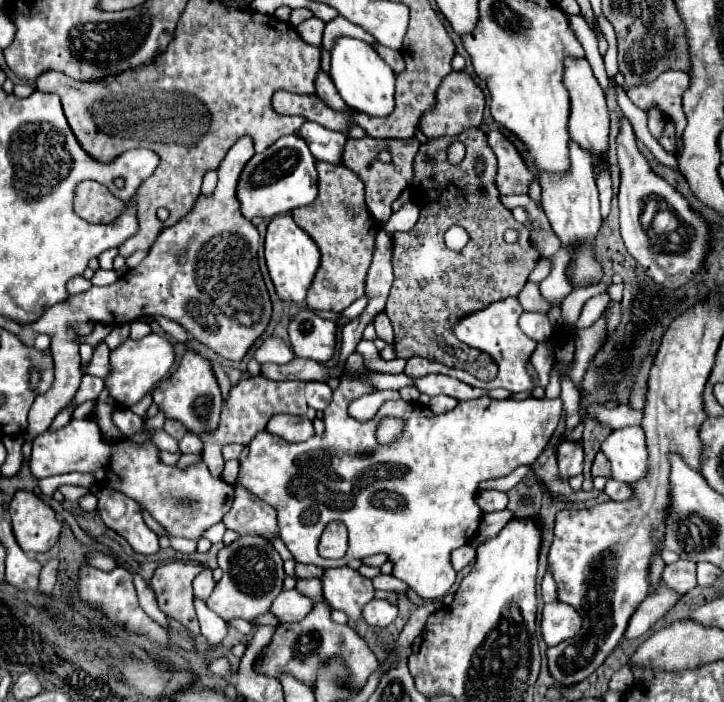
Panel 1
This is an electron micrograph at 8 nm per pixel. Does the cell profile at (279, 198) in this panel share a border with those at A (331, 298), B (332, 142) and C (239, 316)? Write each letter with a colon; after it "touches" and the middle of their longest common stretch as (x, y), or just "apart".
A: touches (317, 187)
B: touches (308, 147)
C: touches (237, 186)

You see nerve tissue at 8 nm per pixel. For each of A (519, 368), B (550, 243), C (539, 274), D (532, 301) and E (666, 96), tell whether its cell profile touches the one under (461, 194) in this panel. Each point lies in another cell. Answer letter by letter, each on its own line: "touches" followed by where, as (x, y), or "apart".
A: touches (474, 347)
B: touches (533, 245)
C: touches (534, 268)
D: touches (522, 287)
E: apart

